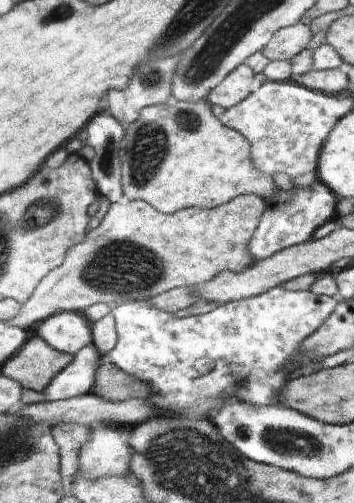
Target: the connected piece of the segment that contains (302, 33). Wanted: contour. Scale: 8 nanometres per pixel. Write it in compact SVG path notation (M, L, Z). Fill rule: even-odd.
M298 22L278 31L261 52L269 61L291 61L296 54L306 49L311 37L310 26Z

